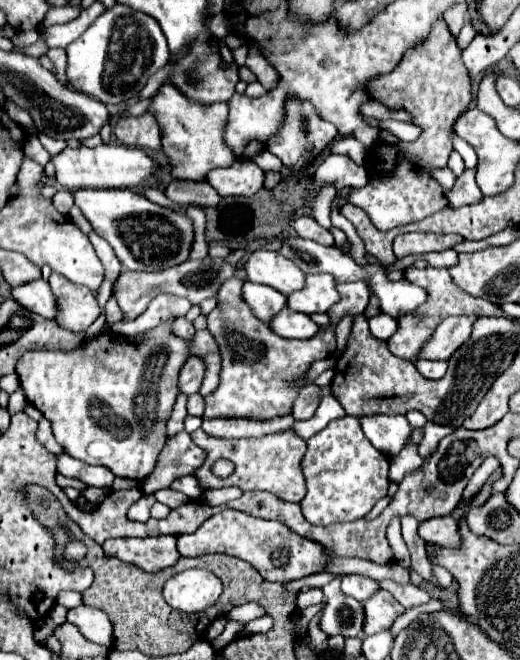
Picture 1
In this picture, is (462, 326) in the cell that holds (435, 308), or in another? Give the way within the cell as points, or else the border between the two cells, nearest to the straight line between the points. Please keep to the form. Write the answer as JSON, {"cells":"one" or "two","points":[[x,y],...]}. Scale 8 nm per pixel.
{"cells":"two","points":[[419,359],[422,348],[430,341],[441,321],[449,317],[458,316],[474,315],[478,317]]}

